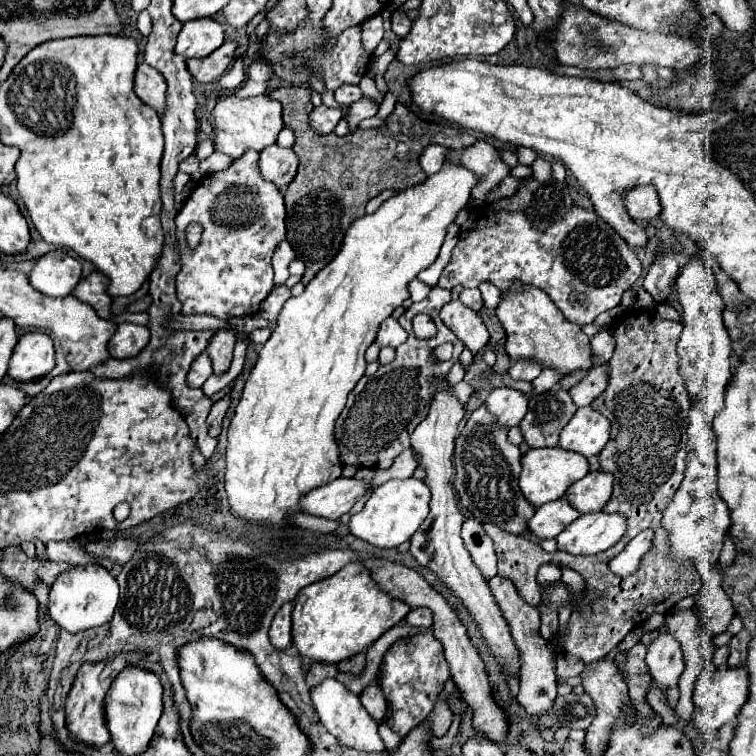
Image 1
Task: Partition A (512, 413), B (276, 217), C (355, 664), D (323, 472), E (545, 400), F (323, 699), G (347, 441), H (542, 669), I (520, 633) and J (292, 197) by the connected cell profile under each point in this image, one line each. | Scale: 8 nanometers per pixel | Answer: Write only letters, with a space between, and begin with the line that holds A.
A
B
C
D
E
F
G
H I
J

